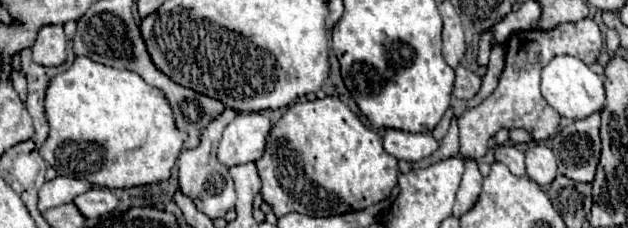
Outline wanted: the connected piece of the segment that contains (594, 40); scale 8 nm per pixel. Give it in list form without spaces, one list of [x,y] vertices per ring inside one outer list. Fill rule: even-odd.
[[[582,18],[578,22],[566,22],[558,24],[554,30],[530,30],[510,36],[506,42],[506,62],[500,76],[500,82],[496,90],[484,100],[480,106],[466,110],[466,114],[458,120],[460,126],[460,154],[464,158],[478,160],[486,154],[490,138],[500,128],[524,128],[532,132],[534,142],[550,140],[558,126],[560,126],[560,114],[548,106],[548,102],[540,94],[540,72],[542,68],[560,54],[570,54],[586,62],[588,66],[596,62],[600,50],[602,50],[602,36],[598,30],[598,24],[590,18]],[[516,48],[516,50],[514,50]]]

